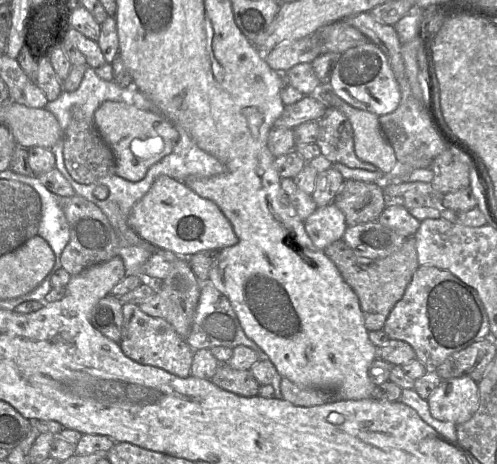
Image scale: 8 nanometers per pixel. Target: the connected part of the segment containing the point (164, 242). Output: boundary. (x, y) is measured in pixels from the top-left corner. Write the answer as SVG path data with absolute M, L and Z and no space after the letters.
M166 175L159 176L148 192L132 207L128 224L146 242L162 250L173 252L181 258L188 258L203 250L221 250L238 242L231 222L213 201L199 196L184 181Z

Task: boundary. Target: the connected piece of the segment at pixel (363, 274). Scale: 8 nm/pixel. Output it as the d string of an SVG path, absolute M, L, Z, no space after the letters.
M408 237L395 253L380 259L358 256L343 238L328 245L324 253L336 265L345 282L357 294L368 331L383 329L385 321L402 298L413 274L420 266L414 237Z

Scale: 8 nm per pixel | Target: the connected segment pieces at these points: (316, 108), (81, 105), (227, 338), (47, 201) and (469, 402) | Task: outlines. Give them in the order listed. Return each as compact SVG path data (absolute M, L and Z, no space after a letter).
M304 96L296 103L285 105L280 117L275 121L273 128L293 129L308 121L319 121L326 109L327 106L324 103L311 96Z
M87 67L82 82L77 90L72 92L63 91L54 101L48 101L44 107L50 111L57 119L63 132L67 129L72 120L94 121L94 113L105 101L118 101L135 106L139 109L161 113L158 108L140 91L135 88L122 88L114 81L106 81L100 78L94 68Z
M211 282L201 283L200 296L195 310L192 330L190 335L185 339L187 344L194 350L210 349L215 346L224 346L234 349L236 346L247 346L259 355L259 360L265 360L272 375L271 385L274 388L275 398L282 399L280 384L282 377L277 372L275 366L272 364L268 356L263 350L250 338L248 338L239 322L239 319L233 310L228 298L222 294Z
M32 189L40 196L42 203L42 218L37 234L48 242L55 254L54 272L62 267L61 254L70 239L69 225L59 205L59 200L64 196L55 195L48 189Z
M467 376L441 380L427 401L433 418L462 424L471 419L478 408L478 383Z

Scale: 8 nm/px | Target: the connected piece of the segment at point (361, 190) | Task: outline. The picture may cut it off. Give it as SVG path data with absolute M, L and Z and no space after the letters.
M346 179L333 203L344 213L347 225L353 226L377 221L386 198L377 183Z

